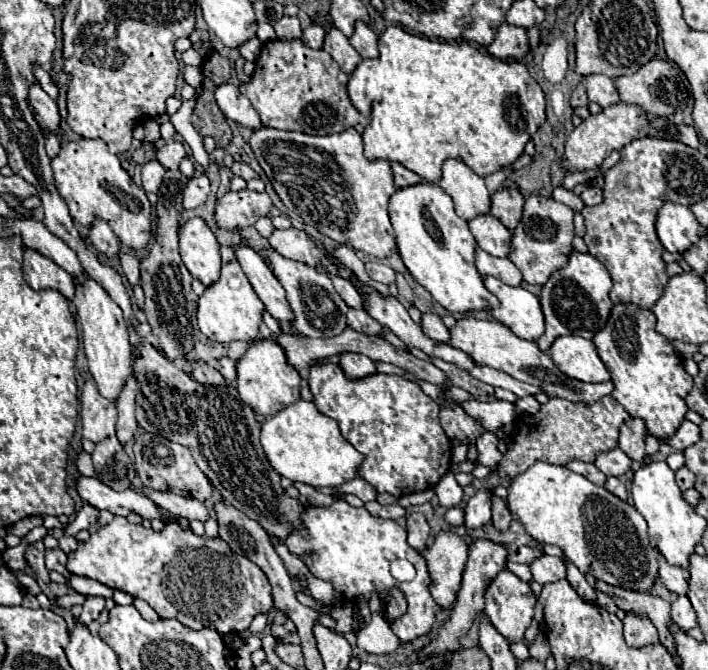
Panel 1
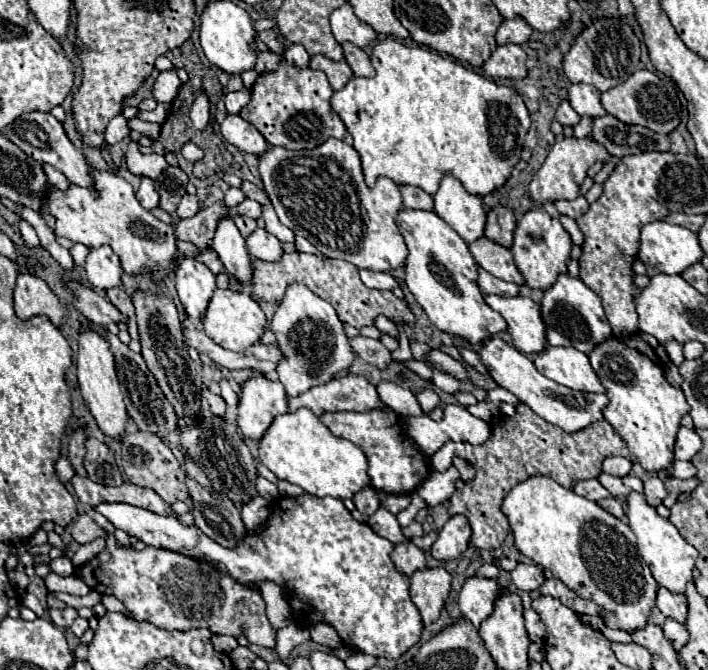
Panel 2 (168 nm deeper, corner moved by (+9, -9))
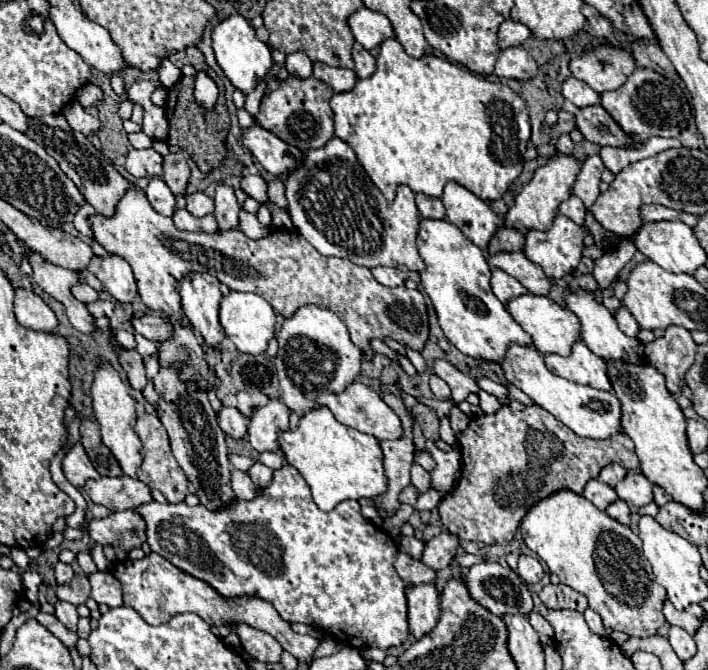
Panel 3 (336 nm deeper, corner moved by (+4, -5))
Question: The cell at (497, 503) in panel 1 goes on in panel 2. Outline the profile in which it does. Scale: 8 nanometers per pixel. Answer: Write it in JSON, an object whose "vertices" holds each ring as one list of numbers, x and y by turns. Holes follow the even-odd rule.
{"vertices":[[518,404,514,416,504,416,496,422,492,440,488,440,488,444,466,444,466,460,474,464,476,478,474,482,464,484,462,490,456,490,452,494,448,512,468,516,468,522,472,526,470,544,482,550,494,550,504,542,506,534,510,532,508,520,504,518,500,504,504,496,524,480,524,472,528,472,528,476,546,474,564,488,570,488,574,482,598,478,604,458,612,454,624,456,634,462,634,454,630,452,622,436,604,418,592,422,588,428,568,434,562,428,540,418,526,404]]}

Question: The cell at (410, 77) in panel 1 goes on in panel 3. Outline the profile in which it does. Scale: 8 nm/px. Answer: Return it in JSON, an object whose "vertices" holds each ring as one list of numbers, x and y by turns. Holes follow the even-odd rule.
{"vertices":[[395,38,385,40,379,50,375,74,357,80,353,90,333,94,331,98,335,136,353,148,373,184,389,202,395,198,401,184,409,186,413,192,441,198,449,180,461,184,485,202,499,200,523,168,523,154,531,136,525,102,507,84,477,76,447,58,437,58,433,54,421,60,411,58]]}

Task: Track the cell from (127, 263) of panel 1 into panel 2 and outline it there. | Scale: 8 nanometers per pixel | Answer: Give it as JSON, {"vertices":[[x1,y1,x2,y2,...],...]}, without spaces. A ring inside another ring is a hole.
{"vertices":[[116,286,116,288,110,288,106,292,108,300,114,304,118,310,122,310,122,314,128,318,126,324,128,324,128,332,132,338,138,338,138,332,136,332,136,316,134,316,134,304,130,300,130,296,124,292,122,286]]}

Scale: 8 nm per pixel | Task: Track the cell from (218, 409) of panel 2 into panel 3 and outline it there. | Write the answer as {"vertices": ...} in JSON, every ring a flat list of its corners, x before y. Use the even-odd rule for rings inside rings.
{"vertices":[[223,406,219,412,219,426,233,440,241,440,247,434,247,418,237,408]]}

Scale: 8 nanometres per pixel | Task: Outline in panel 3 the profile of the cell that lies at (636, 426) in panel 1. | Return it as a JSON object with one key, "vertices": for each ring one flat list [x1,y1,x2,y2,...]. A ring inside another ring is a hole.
{"vertices":[[609,464,609,466,605,466,603,470,601,470,601,474,599,474,599,482,603,482,603,484,607,484,607,486,611,486,611,488,615,488,623,478,625,478,625,468,621,468,619,464]]}

